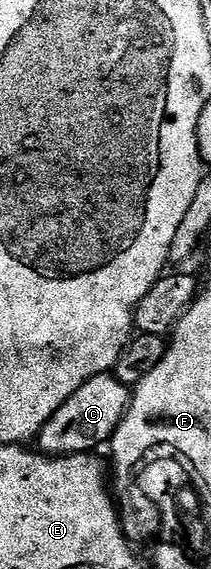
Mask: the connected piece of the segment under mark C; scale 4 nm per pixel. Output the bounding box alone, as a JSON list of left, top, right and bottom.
[36,372,131,455]

